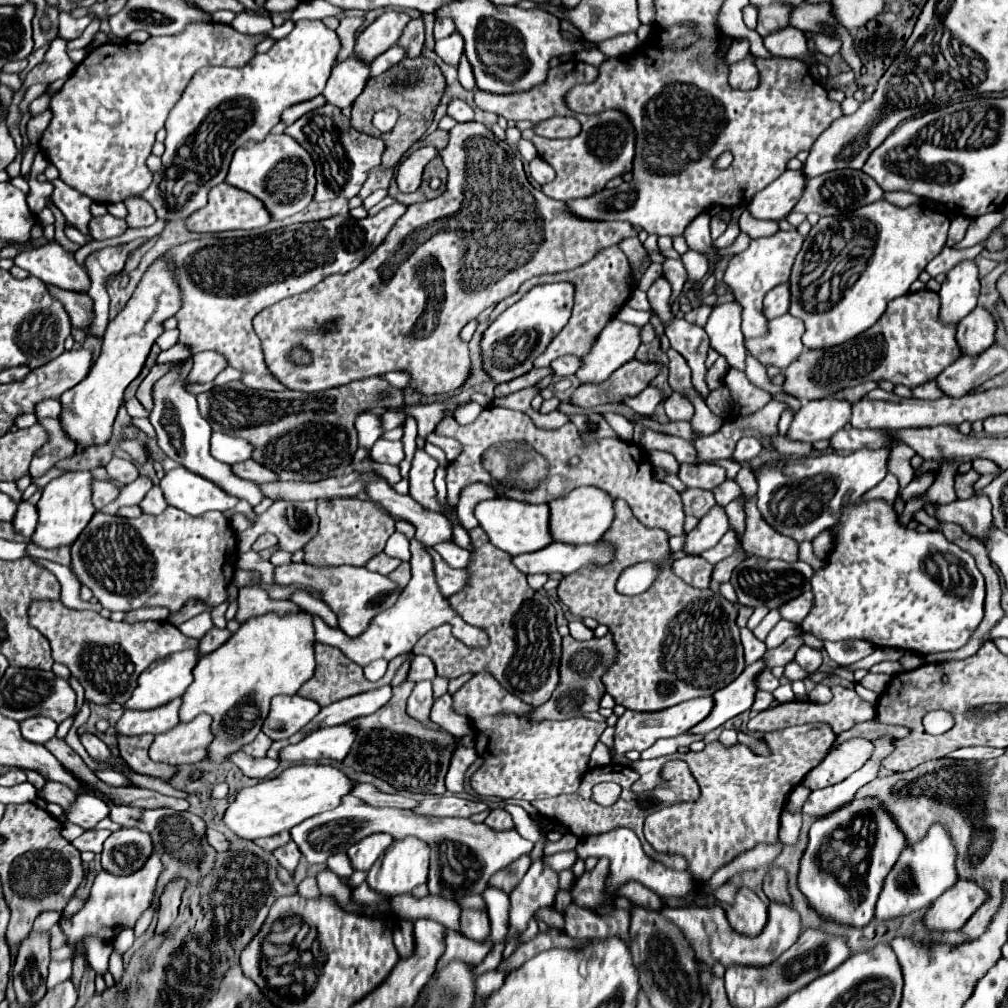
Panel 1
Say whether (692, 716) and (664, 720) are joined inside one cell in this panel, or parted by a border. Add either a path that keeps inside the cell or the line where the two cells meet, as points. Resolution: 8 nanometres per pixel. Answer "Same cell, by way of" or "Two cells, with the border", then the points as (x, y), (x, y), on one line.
Same cell, by way of (688, 721)

